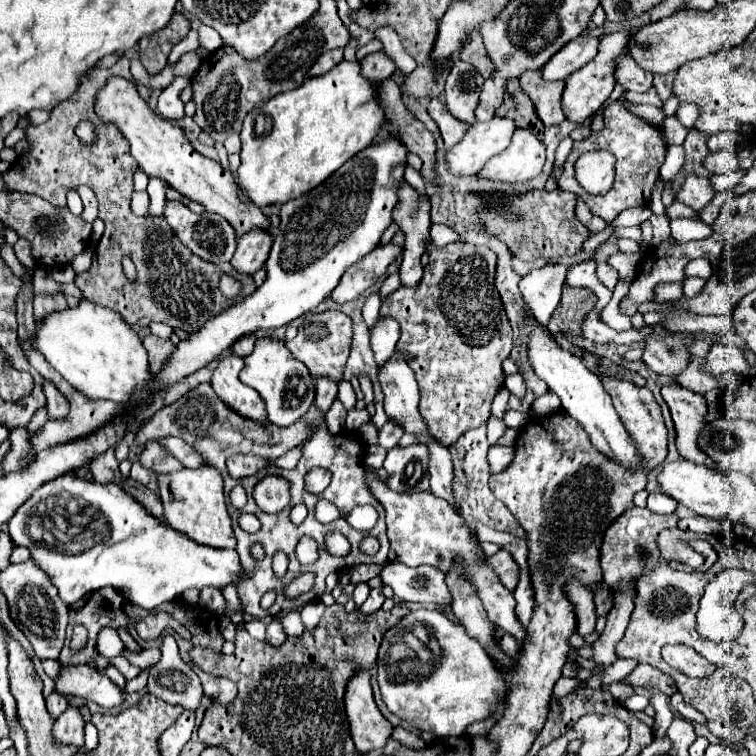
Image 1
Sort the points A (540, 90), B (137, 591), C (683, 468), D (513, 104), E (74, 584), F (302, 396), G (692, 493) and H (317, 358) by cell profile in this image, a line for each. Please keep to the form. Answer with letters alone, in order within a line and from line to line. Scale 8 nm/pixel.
A
B E
C G
D
F
H

